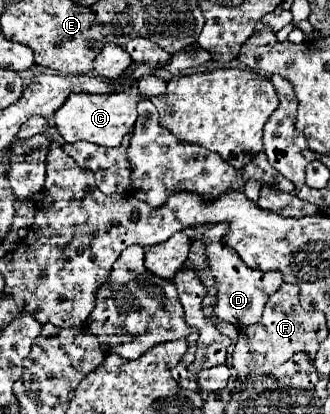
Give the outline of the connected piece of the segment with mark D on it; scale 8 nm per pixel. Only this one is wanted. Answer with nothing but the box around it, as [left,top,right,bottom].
[197,227,283,325]

